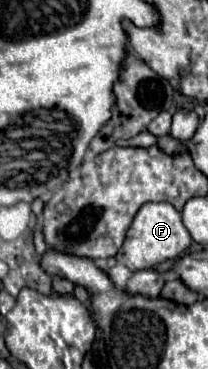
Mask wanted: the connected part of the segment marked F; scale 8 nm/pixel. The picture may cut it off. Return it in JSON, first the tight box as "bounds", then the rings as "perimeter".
{"bounds":[115,203,191,271],"perimeter":[[[145,203],[137,211],[127,231],[127,239],[115,257],[131,271],[139,271],[139,269],[155,267],[169,259],[177,259],[187,251],[189,245],[191,245],[191,235],[181,221],[181,213],[171,203]]]}

